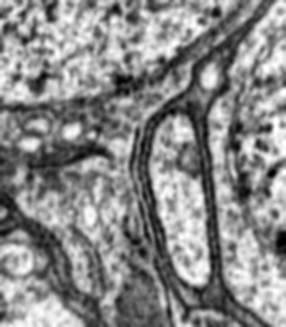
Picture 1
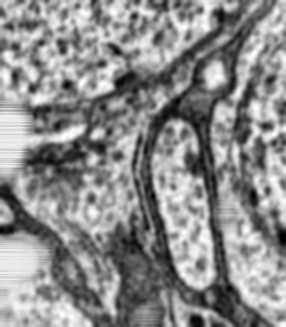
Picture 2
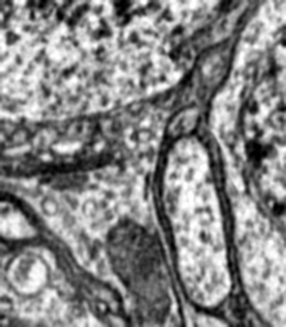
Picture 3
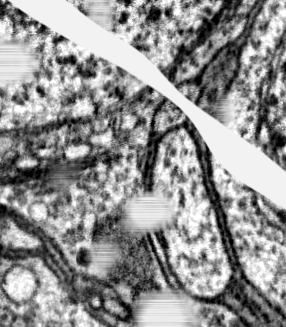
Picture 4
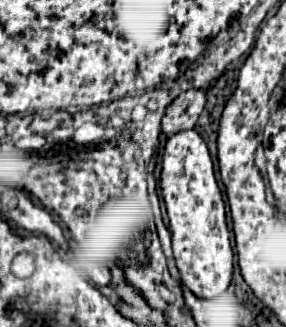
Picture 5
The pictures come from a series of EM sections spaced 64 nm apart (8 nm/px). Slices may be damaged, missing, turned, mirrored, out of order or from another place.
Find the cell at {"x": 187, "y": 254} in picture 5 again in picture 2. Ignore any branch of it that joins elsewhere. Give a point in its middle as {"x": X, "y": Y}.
{"x": 183, "y": 199}

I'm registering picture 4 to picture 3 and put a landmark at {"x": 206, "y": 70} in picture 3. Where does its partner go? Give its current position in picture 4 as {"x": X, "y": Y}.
{"x": 212, "y": 70}

